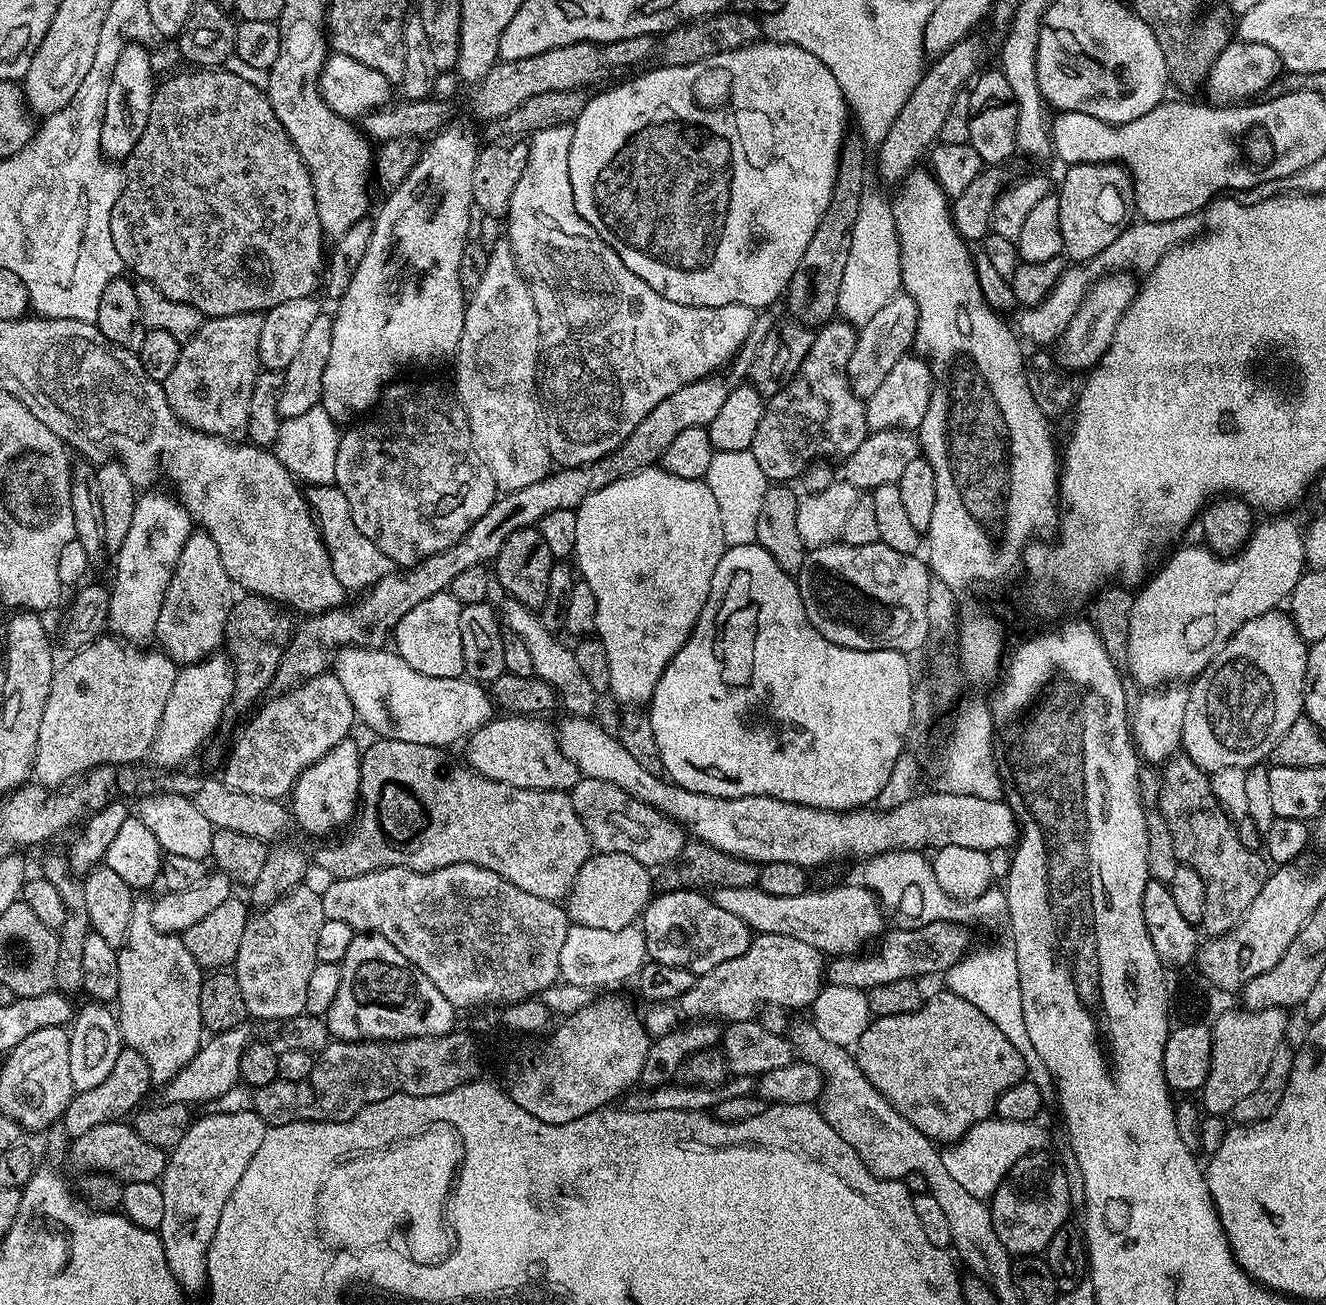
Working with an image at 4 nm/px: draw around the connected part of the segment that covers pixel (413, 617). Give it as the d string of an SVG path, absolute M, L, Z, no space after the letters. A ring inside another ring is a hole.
M446 590L414 606L406 617L399 620L392 633L395 651L419 673L436 678L463 675L465 671L462 662L461 607Z

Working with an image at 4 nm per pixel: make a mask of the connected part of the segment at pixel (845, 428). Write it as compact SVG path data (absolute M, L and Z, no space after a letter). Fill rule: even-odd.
M833 318L827 324L815 329L816 337L810 346L810 354L806 354L806 362L798 370L796 377L778 394L767 397L762 414L762 422L758 422L758 431L754 434L751 452L762 468L769 482L792 482L795 476L800 476L815 460L836 460L842 462L869 434L866 422L865 401L856 396L850 386L848 363L850 354L854 354L857 329L843 318Z

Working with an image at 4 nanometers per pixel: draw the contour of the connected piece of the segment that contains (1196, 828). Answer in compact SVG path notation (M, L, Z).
M1177 754L1167 761L1160 777L1160 813L1170 826L1170 838L1174 838L1174 854L1181 864L1198 870L1202 886L1206 886L1206 914L1202 914L1202 928L1209 937L1221 936L1232 929L1246 914L1250 902L1258 898L1262 886L1268 881L1270 864L1259 851L1244 848L1240 841L1237 825L1220 809L1218 801L1212 797L1209 773L1201 772L1188 756Z

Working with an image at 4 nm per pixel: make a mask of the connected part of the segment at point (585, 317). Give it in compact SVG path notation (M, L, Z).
M558 124L546 126L531 133L528 140L528 157L526 158L526 170L522 170L522 178L518 178L518 186L514 186L514 195L510 198L508 215L508 233L506 239L512 247L512 253L516 259L518 270L524 276L525 282L530 286L530 294L534 298L534 310L538 310L538 322L540 323L540 354L542 357L542 379L538 384L538 392L542 397L542 431L544 442L548 445L548 455L552 457L553 465L560 468L577 468L579 464L589 464L606 454L610 454L634 431L634 426L662 402L662 398L670 398L674 390L686 386L695 380L705 379L721 371L720 367L727 365L740 351L740 347L746 342L750 330L754 326L757 313L750 306L731 304L730 306L714 306L713 308L691 308L690 306L678 306L678 302L670 302L662 298L642 278L638 278L618 258L618 254L605 242L586 221L576 213L574 196L570 190L570 142L574 142L572 124Z

